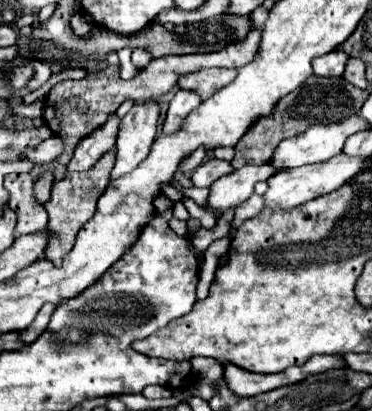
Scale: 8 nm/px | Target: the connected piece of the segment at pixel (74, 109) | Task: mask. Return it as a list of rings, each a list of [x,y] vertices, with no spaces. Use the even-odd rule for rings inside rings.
[[[252,28],[252,32],[248,32],[248,36],[236,44],[228,44],[226,48],[222,48],[220,52],[210,52],[210,54],[188,54],[188,56],[164,56],[164,58],[156,58],[152,60],[146,68],[142,68],[132,80],[122,80],[120,78],[120,68],[118,66],[106,66],[100,72],[90,72],[86,74],[86,78],[82,80],[66,80],[60,82],[52,88],[52,92],[46,96],[46,110],[44,110],[44,120],[46,124],[58,134],[64,136],[68,140],[68,144],[72,144],[72,148],[68,148],[68,152],[64,152],[64,156],[60,156],[60,164],[68,164],[68,160],[72,158],[74,146],[76,142],[90,134],[90,130],[100,128],[106,118],[124,102],[124,100],[134,100],[134,102],[148,102],[148,100],[156,100],[162,94],[170,92],[178,80],[186,74],[198,72],[202,68],[210,68],[210,66],[222,66],[222,68],[240,68],[248,62],[252,62],[256,58],[256,52],[260,50],[260,38],[262,32],[258,28]]]

